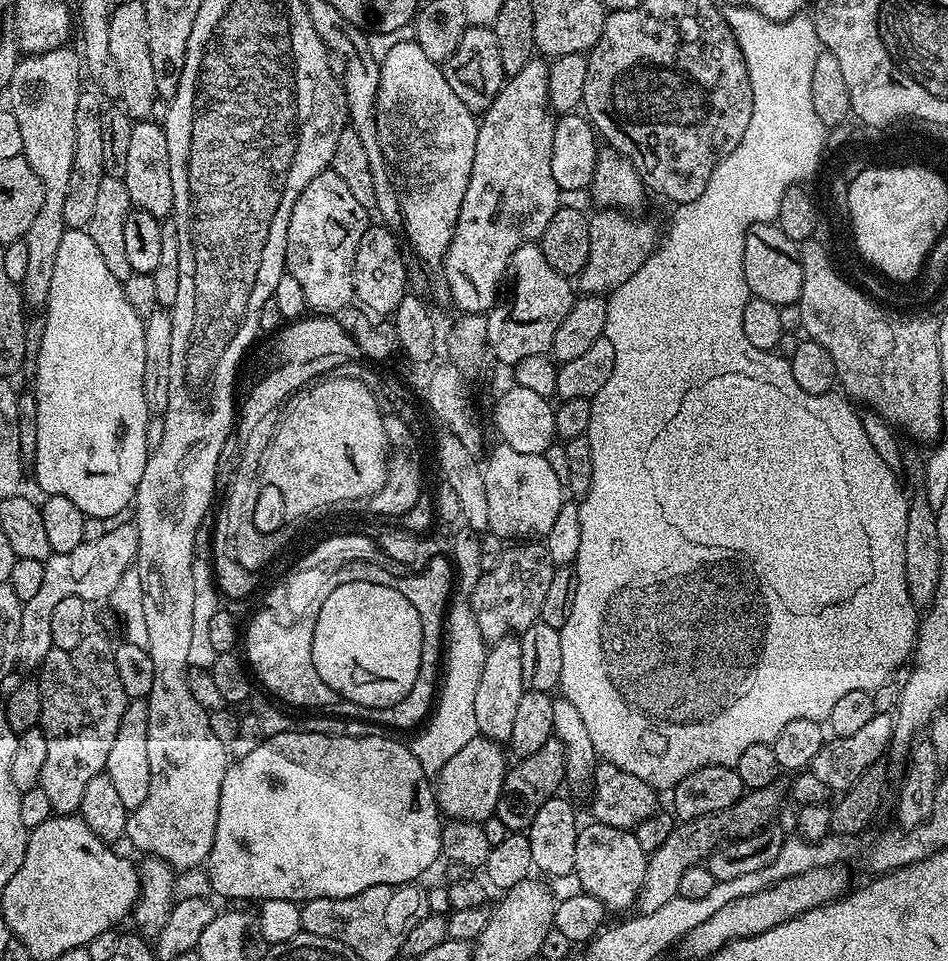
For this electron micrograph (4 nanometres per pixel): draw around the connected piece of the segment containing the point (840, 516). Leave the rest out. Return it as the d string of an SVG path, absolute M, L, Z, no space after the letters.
M729 6L729 8L723 9L723 14L742 50L746 70L750 74L750 90L754 94L754 110L750 114L750 126L746 126L746 134L742 134L742 142L738 142L736 149L729 156L725 156L712 171L710 182L706 182L706 190L702 190L702 194L698 194L698 198L694 198L694 202L675 205L676 213L673 214L672 225L668 228L668 241L665 244L663 241L652 253L650 259L638 271L630 274L630 278L626 278L626 282L622 282L622 286L618 286L607 297L606 326L603 336L610 338L610 342L614 346L614 371L610 374L610 379L606 381L606 386L602 386L602 390L598 390L598 394L591 399L586 435L590 442L590 454L594 462L594 482L590 482L590 490L579 501L582 542L578 542L578 554L574 565L576 593L572 603L572 612L563 628L560 629L562 648L596 648L596 644L592 644L592 640L596 640L596 636L584 636L584 632L588 632L588 628L584 628L584 624L580 624L580 636L576 636L576 628L572 628L572 624L576 624L576 616L628 616L628 648L636 648L636 652L628 652L628 692L632 692L632 684L636 684L636 688L640 688L640 655L642 655L640 648L644 648L644 712L640 712L640 708L636 708L636 712L628 712L628 740L612 740L612 744L608 744L608 740L595 740L594 750L601 761L608 761L614 766L620 767L626 774L634 774L635 777L657 790L663 790L663 788L671 790L676 787L678 782L682 782L682 778L686 778L690 774L694 774L694 770L702 770L706 766L735 765L736 759L750 746L771 744L772 739L782 730L782 726L786 726L786 722L794 722L794 718L827 721L830 710L834 710L838 698L850 694L850 690L873 693L876 688L887 682L899 667L904 666L909 657L913 655L918 631L918 608L911 600L906 582L905 547L909 497L905 490L903 492L900 489L900 484L896 481L897 473L890 466L886 466L886 462L882 462L882 458L878 458L878 450L874 450L874 442L870 442L864 429L861 413L859 411L856 413L857 409L843 395L837 394L835 391L826 394L806 394L806 390L802 390L802 386L798 386L798 382L794 382L794 374L785 357L775 351L758 350L758 346L752 345L746 339L745 332L742 331L742 310L744 301L749 295L744 273L744 239L746 234L750 230L750 226L770 224L775 221L778 206L781 206L783 195L786 194L789 185L797 180L797 177L806 176L808 172L811 172L813 165L816 164L817 153L820 152L822 127L820 127L816 112L813 112L809 100L809 77L812 72L813 57L819 50L816 27L811 18L804 14L797 14L791 20L783 22L766 18L752 8Z

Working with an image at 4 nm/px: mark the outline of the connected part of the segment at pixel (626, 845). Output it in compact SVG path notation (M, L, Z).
M591 821L577 831L573 875L588 895L598 898L605 909L620 912L635 905L645 880L648 853L642 850L633 831Z

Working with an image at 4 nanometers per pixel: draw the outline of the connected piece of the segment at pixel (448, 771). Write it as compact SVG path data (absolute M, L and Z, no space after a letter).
M476 735L435 777L434 791L436 803L445 817L452 820L465 820L475 822L487 822L492 820L498 798L502 794L504 774L508 771L509 761L504 761L504 752L499 743L488 740L482 735Z

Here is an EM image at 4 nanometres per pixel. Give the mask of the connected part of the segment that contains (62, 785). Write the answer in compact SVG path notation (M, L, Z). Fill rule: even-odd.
M85 634L74 650L52 647L38 669L38 683L42 694L42 714L38 726L46 734L46 762L42 765L38 786L50 797L53 813L71 816L79 813L82 793L86 791L90 778L104 771L106 758L110 758L110 745L118 734L118 725L129 702L128 695L122 690L122 682L118 682L113 641L104 636Z

